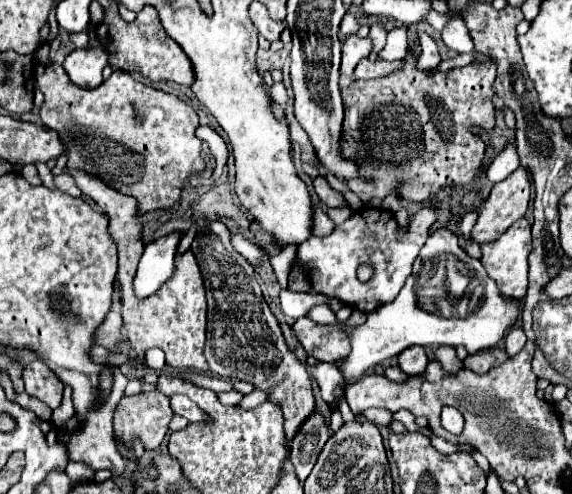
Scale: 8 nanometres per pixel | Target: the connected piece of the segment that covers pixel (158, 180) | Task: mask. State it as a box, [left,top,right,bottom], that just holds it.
[36,63,204,213]

